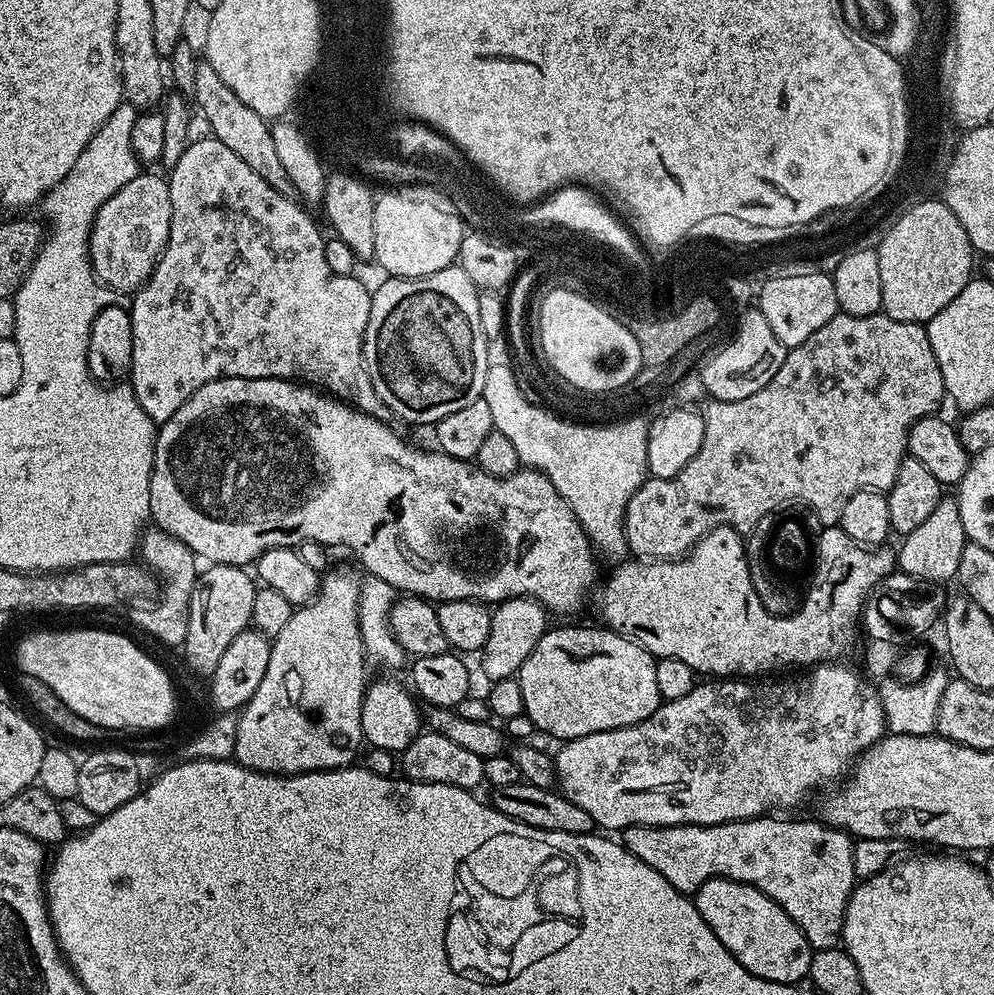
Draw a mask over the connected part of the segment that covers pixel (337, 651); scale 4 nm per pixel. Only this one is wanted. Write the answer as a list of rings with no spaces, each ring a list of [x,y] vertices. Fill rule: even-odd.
[[[328,570],[323,573],[320,582],[320,594],[312,601],[311,604],[305,604],[297,607],[292,613],[290,622],[286,622],[286,627],[282,629],[282,634],[278,634],[271,641],[272,649],[270,650],[270,662],[266,662],[266,674],[262,674],[262,683],[258,686],[258,690],[254,690],[254,694],[250,698],[250,702],[245,704],[242,711],[239,713],[236,721],[236,751],[234,753],[235,763],[241,764],[243,768],[250,768],[254,772],[271,772],[285,776],[299,776],[301,772],[328,772],[331,768],[346,768],[353,763],[352,760],[360,752],[360,744],[365,743],[364,735],[362,734],[362,702],[364,701],[364,689],[366,687],[366,679],[364,680],[364,660],[366,661],[366,653],[364,651],[364,643],[360,637],[360,580],[352,572],[332,572]]]

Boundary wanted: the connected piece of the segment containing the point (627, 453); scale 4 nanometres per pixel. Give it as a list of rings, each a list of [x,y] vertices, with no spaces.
[[[508,362],[489,363],[482,398],[486,406],[490,406],[493,429],[510,438],[514,450],[518,450],[521,465],[536,469],[550,481],[554,490],[558,490],[560,497],[571,506],[584,532],[599,551],[601,548],[608,556],[623,557],[628,552],[628,542],[624,538],[623,530],[624,511],[630,498],[649,475],[646,458],[649,421],[643,420],[640,414],[633,414],[615,422],[582,424],[557,416],[528,399],[526,392],[516,384],[515,371]]]

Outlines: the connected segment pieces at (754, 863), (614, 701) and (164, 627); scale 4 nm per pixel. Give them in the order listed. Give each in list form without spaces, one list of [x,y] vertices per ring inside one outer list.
[[[775,815],[757,816],[755,820],[735,820],[725,824],[698,826],[697,824],[679,824],[655,828],[635,824],[633,828],[625,828],[622,832],[622,843],[629,852],[634,853],[646,866],[658,870],[670,886],[679,892],[694,894],[707,880],[737,880],[743,884],[752,884],[762,894],[766,894],[806,934],[813,949],[835,948],[842,940],[842,926],[848,899],[858,883],[854,870],[854,840],[840,828],[832,828],[829,824],[816,820],[775,820]]]
[[[607,626],[600,628],[556,628],[544,633],[534,646],[530,658],[522,662],[518,679],[522,686],[524,715],[538,733],[553,736],[556,742],[582,738],[586,734],[598,734],[606,730],[618,730],[634,726],[650,718],[661,706],[658,681],[654,674],[657,657],[629,636],[613,632]]]
[[[152,526],[141,535],[138,545],[138,556],[141,561],[164,583],[160,592],[160,601],[153,608],[136,608],[132,612],[132,620],[148,636],[153,636],[160,644],[168,648],[179,649],[186,638],[188,611],[190,610],[190,594],[196,585],[198,575],[198,558],[178,538],[166,534],[160,528]]]

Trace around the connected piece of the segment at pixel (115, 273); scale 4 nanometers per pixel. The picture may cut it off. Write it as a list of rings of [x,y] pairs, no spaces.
[[[152,170],[134,177],[126,186],[122,186],[111,196],[98,210],[98,214],[92,223],[92,233],[88,239],[88,253],[92,259],[92,269],[96,271],[96,277],[113,293],[128,292],[135,294],[151,277],[164,247],[168,244],[170,234],[170,190],[167,179],[162,175],[155,176]]]

